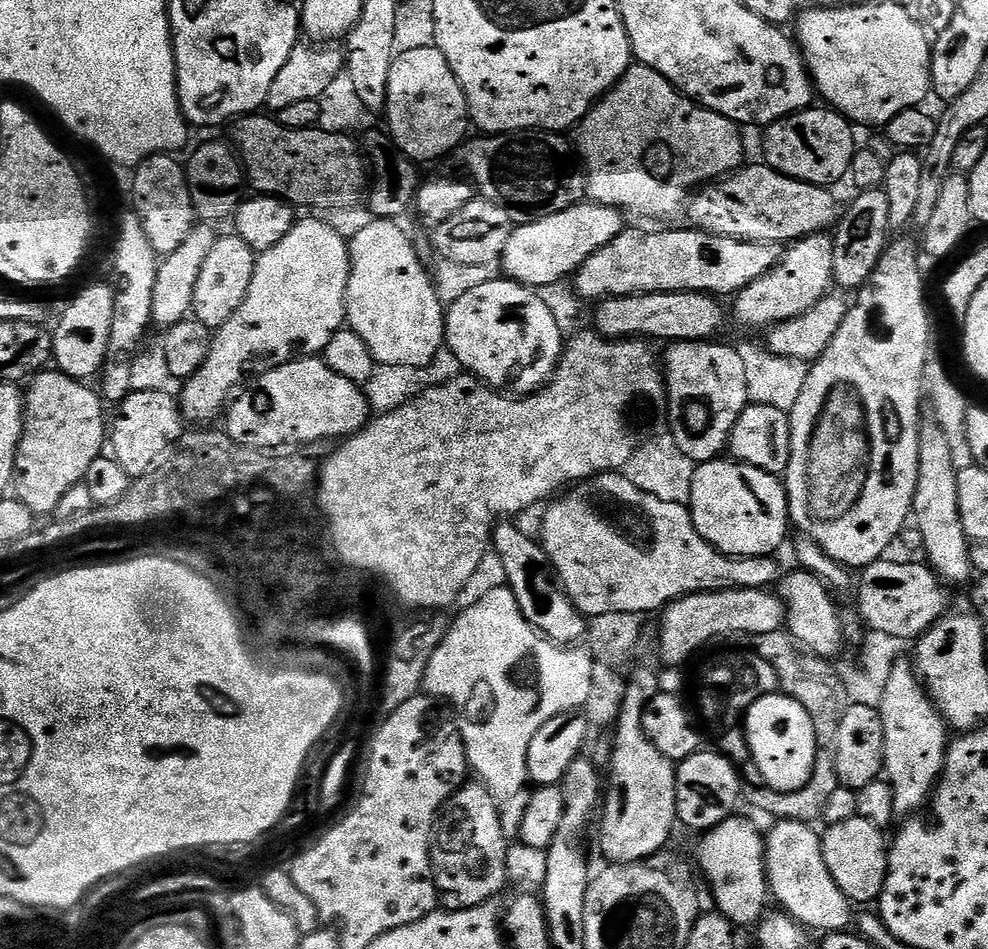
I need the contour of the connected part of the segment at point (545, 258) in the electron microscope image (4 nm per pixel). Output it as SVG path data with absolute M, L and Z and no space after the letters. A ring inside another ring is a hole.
M581 202L562 210L558 214L550 214L546 218L538 218L538 222L517 224L512 229L510 238L506 242L506 250L500 256L499 267L504 267L503 275L517 284L526 284L533 290L545 290L559 280L571 277L582 265L592 257L602 246L614 242L620 232L625 231L625 213L619 208L607 208L605 204L595 202Z

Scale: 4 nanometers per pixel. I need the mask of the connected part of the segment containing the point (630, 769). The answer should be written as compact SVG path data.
M648 664L638 665L632 677L627 677L625 700L614 725L616 740L612 744L612 758L606 765L606 787L602 792L602 815L599 817L600 852L605 861L614 864L629 864L650 858L667 845L664 843L678 827L677 765L666 759L658 746L648 741L644 729L646 706L661 690L662 684Z

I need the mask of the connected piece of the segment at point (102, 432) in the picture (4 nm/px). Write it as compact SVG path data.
M45 370L36 373L27 381L24 398L24 433L16 451L16 471L14 473L14 496L21 500L33 517L51 517L55 513L58 502L66 495L70 486L84 483L86 470L90 470L90 462L94 462L106 448L106 420L104 424L105 401L95 387L87 383L72 380L59 370Z

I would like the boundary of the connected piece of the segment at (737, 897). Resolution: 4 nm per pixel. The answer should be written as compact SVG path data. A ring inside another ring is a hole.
M729 818L714 828L709 828L699 838L700 840L700 868L712 887L712 896L716 899L715 911L725 916L733 926L740 924L759 925L765 915L764 907L770 904L768 890L768 871L764 869L764 836L748 820Z

